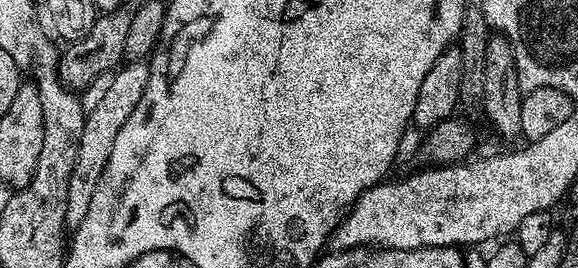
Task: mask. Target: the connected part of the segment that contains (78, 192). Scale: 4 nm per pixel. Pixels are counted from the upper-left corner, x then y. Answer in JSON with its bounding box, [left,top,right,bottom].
[65,63,147,230]

